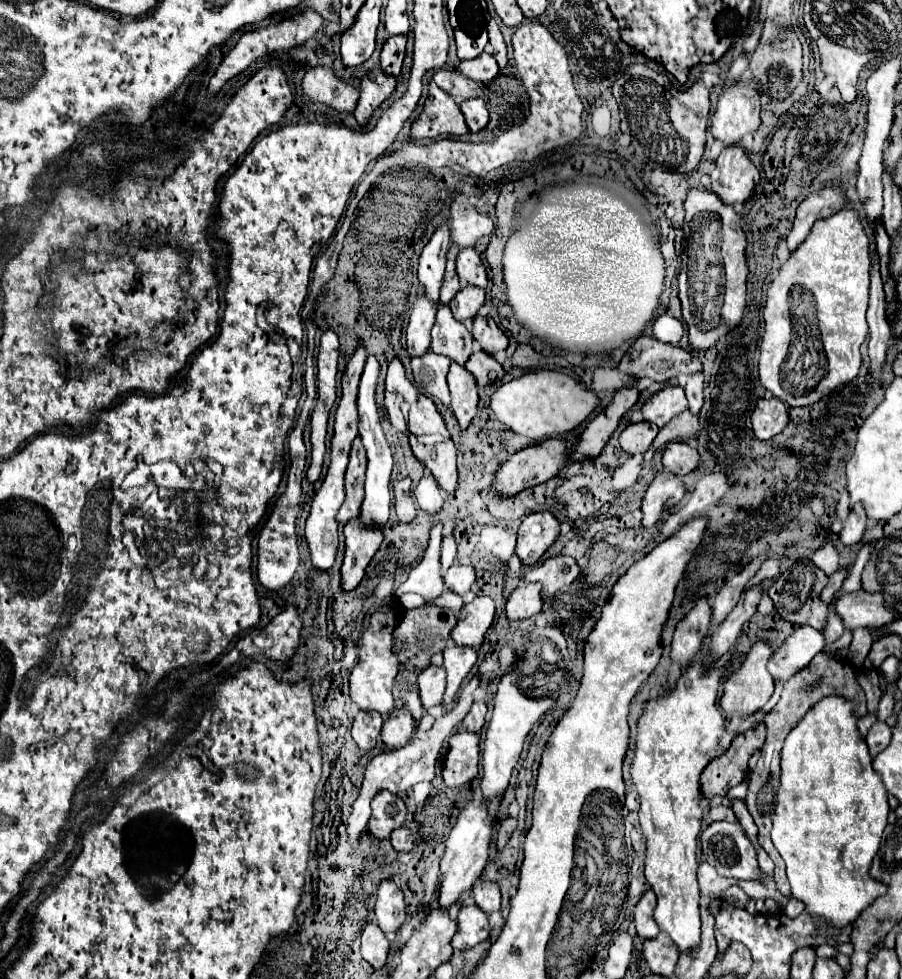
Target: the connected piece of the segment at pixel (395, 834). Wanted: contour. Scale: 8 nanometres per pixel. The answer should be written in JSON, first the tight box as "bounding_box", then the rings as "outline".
{"bounding_box":[390,825,414,851],"outline":[[[402,825],[400,829],[392,831],[390,841],[392,841],[392,845],[394,845],[396,851],[410,851],[414,847],[414,833],[410,831],[410,827]]]}

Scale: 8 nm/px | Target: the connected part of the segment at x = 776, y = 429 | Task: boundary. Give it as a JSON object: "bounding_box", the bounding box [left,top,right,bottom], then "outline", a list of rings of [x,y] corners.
{"bounding_box":[752,399,788,439],"outline":[[[758,399],[756,409],[752,413],[752,431],[758,439],[772,439],[788,425],[788,409],[782,401]]]}

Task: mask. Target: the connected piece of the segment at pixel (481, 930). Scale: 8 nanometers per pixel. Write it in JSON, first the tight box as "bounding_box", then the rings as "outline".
{"bounding_box":[452,905,490,951],"outline":[[[478,905],[462,907],[458,915],[458,931],[452,939],[452,947],[458,951],[472,949],[474,945],[486,941],[488,937],[490,937],[488,915]]]}

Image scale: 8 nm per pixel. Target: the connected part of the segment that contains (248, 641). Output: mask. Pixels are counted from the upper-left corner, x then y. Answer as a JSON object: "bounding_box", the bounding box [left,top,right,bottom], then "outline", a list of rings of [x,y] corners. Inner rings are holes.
{"bounding_box":[238,607,300,659],"outline":[[[286,607],[266,627],[252,629],[238,641],[242,655],[268,655],[272,659],[290,659],[300,639],[300,615],[298,607]]]}

